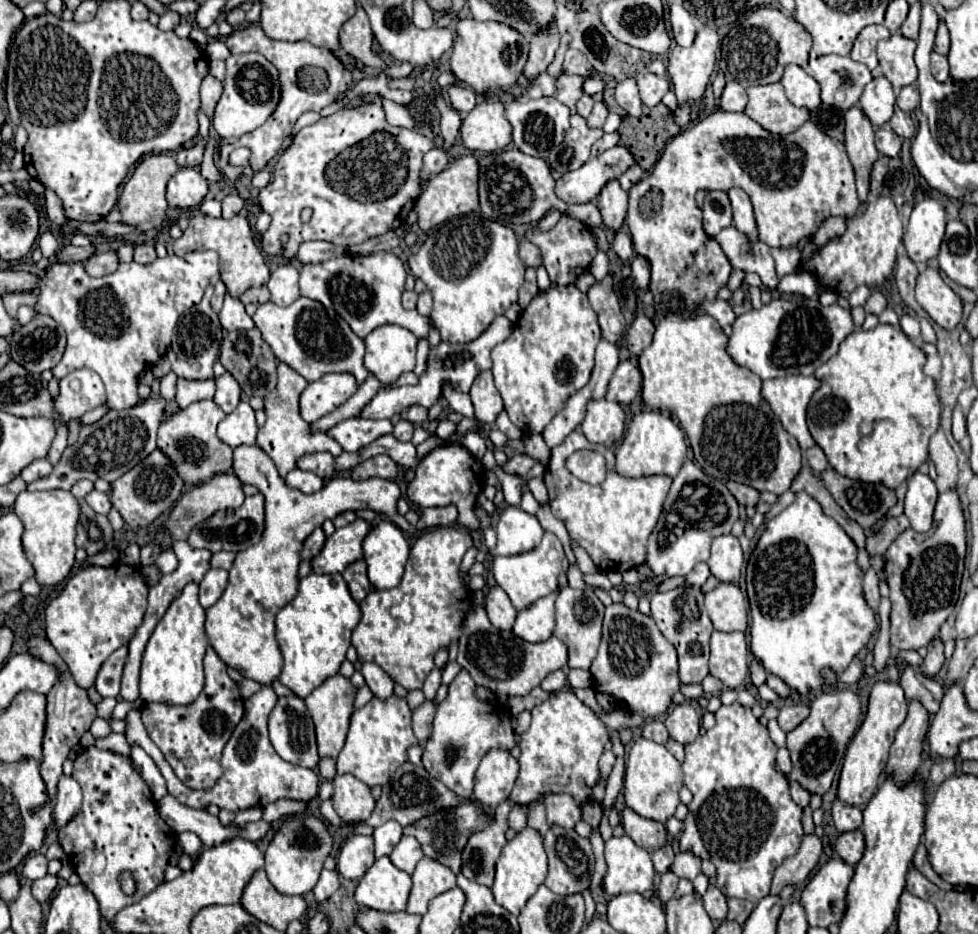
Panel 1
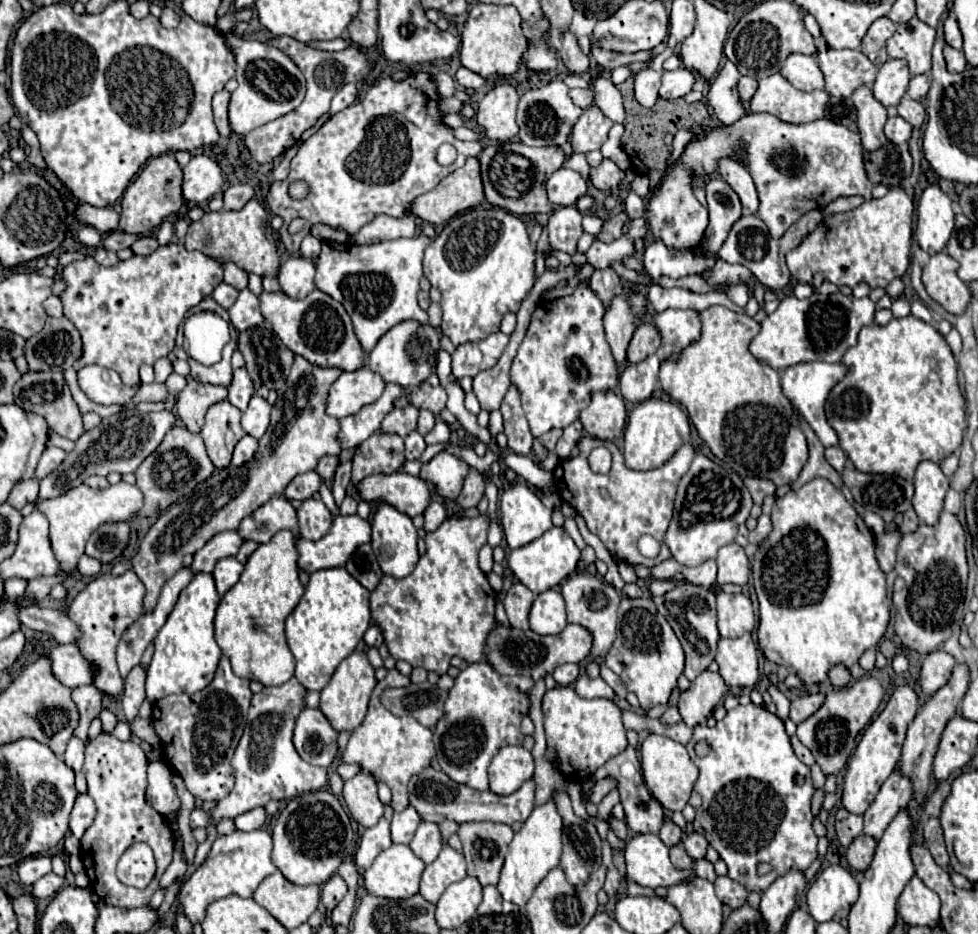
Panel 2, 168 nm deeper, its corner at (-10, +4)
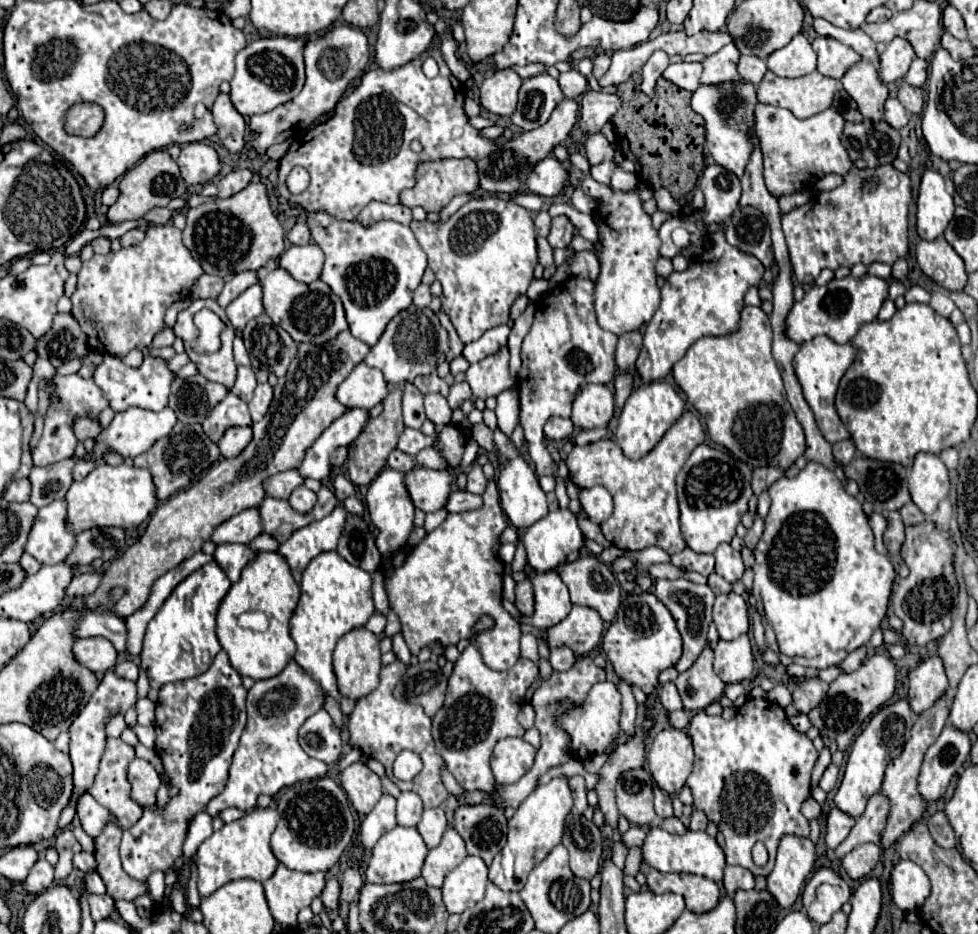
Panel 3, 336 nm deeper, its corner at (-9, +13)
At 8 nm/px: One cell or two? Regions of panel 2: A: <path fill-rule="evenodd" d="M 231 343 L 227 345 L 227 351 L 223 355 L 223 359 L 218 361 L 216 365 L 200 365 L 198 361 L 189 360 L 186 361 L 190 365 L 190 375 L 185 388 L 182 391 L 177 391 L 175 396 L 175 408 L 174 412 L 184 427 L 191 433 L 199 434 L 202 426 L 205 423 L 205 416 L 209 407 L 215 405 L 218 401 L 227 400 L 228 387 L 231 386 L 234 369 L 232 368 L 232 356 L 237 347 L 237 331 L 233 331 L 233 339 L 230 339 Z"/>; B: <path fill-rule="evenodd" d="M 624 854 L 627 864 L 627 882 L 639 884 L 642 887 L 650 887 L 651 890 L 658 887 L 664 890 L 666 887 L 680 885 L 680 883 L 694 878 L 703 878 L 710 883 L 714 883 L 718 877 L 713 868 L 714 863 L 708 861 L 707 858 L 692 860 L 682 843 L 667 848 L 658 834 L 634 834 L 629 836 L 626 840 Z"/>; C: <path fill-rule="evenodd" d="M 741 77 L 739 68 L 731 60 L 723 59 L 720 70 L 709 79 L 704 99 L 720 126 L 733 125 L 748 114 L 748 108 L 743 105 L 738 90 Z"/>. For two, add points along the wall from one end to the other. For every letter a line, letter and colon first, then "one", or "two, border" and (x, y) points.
A: two, border (189, 379), (219, 384), (227, 388)
B: two, border (670, 848), (669, 857), (675, 866), (687, 868), (692, 860)
C: one

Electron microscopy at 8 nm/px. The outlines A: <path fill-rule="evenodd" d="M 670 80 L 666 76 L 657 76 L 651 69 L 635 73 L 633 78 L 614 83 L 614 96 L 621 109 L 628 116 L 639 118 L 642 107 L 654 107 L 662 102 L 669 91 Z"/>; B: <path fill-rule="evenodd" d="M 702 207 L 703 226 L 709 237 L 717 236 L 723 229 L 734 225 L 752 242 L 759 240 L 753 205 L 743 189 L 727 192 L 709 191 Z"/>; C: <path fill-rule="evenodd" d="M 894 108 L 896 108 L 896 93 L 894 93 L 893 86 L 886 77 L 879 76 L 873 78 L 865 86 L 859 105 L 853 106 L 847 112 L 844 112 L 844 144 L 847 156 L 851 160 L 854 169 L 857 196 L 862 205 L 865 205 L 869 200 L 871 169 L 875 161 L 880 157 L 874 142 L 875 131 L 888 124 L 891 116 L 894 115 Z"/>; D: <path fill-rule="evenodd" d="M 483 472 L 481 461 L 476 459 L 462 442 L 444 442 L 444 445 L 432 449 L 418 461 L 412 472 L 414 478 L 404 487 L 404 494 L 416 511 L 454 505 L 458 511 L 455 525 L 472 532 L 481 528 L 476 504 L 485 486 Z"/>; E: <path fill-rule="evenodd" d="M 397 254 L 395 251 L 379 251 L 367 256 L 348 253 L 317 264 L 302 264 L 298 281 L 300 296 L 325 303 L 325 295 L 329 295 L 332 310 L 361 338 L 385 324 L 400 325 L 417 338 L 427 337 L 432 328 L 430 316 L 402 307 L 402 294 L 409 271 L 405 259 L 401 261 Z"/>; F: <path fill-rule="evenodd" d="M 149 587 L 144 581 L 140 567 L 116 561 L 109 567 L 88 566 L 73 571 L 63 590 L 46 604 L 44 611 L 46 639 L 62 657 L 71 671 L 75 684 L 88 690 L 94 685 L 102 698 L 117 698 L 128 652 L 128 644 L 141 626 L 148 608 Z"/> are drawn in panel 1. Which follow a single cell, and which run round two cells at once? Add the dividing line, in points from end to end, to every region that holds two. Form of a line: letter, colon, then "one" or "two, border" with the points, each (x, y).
A: two, border (634, 78), (637, 92), (643, 104)
B: two, border (726, 192), (731, 208), (732, 223)
C: two, border (859, 105), (859, 108), (875, 130)
D: one
E: one
F: two, border (127, 646), (119, 646), (100, 665), (94, 684)

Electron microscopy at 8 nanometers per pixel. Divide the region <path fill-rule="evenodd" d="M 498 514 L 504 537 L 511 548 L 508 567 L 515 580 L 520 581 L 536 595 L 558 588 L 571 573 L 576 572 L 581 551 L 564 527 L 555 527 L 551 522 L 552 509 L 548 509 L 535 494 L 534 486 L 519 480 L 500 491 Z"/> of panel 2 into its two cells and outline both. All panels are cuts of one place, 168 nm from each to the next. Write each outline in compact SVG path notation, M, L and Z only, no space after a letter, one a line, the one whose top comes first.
M519 480L515 484L506 485L499 495L498 514L501 519L500 526L511 550L524 547L527 543L531 543L531 541L541 537L545 531L549 531L551 527L554 527L551 522L552 509L548 509L535 494L534 486Z
M551 527L549 531L545 531L541 537L531 543L511 550L508 556L508 567L511 568L515 580L533 591L535 596L549 589L558 588L566 577L576 572L575 567L577 567L581 551L577 548L571 535L563 528Z

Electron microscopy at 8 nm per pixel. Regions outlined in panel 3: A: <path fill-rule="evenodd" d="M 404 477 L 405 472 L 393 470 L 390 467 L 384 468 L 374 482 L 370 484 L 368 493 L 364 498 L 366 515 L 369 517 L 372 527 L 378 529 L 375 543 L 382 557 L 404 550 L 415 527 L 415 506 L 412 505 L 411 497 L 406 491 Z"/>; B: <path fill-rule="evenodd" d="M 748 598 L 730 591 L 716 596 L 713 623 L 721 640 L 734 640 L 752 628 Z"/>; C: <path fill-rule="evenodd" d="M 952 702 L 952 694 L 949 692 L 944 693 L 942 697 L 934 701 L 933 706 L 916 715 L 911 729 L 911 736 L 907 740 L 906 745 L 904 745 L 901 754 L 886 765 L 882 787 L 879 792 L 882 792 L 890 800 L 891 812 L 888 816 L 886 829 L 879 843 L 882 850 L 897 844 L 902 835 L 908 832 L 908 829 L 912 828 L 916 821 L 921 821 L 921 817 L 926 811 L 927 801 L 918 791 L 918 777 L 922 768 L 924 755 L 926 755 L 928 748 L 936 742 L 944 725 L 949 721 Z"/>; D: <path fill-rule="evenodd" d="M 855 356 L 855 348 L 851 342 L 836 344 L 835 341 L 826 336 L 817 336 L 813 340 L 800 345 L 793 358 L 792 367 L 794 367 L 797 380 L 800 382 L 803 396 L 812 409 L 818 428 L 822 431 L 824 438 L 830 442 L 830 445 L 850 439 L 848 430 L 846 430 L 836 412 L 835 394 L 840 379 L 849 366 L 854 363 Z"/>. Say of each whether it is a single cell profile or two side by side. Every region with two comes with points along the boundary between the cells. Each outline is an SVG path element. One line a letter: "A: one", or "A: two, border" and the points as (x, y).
A: one
B: one
C: one
D: one

